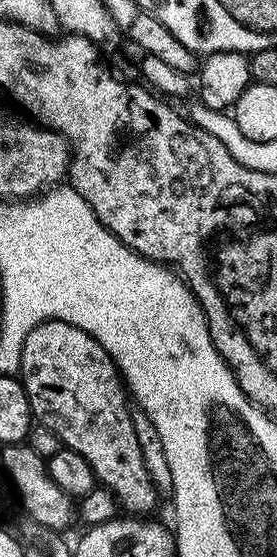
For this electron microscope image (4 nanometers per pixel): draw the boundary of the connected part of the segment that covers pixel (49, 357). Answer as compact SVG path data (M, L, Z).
M42 320L25 338L19 372L32 417L53 430L63 447L72 448L89 462L96 481L115 495L124 513L150 513L157 493L141 458L123 377L104 348L69 322Z

